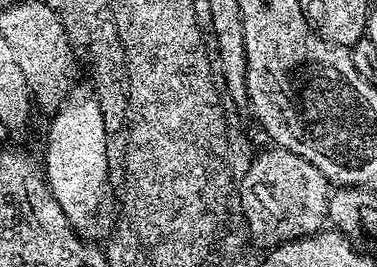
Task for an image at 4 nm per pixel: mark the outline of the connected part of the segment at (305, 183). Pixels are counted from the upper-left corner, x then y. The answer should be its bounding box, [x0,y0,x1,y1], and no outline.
[238,146,330,250]

